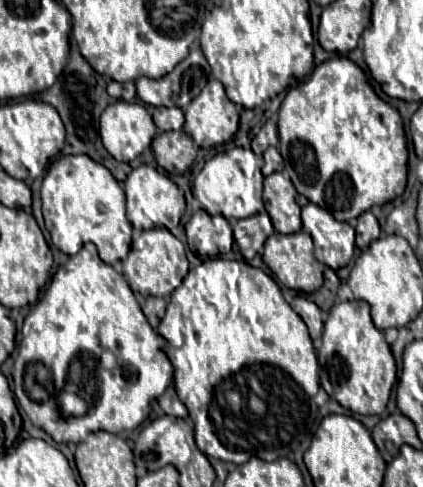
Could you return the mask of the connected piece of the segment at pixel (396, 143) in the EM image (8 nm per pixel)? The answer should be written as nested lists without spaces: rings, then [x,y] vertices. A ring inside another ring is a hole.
[[[334,56],[333,58],[317,65],[315,71],[311,73],[311,77],[307,81],[303,81],[301,85],[293,87],[287,91],[285,99],[279,108],[279,141],[281,141],[281,155],[285,159],[285,169],[295,185],[295,189],[305,195],[311,203],[331,211],[331,215],[337,219],[337,221],[347,221],[347,219],[353,219],[353,217],[359,217],[363,211],[369,211],[373,205],[383,205],[383,203],[389,203],[393,201],[395,197],[399,197],[405,189],[405,181],[407,181],[407,141],[405,141],[405,131],[403,131],[403,121],[397,113],[397,109],[393,109],[391,105],[387,105],[383,99],[379,99],[375,95],[375,91],[371,89],[371,85],[367,83],[367,77],[365,73],[346,56]]]

